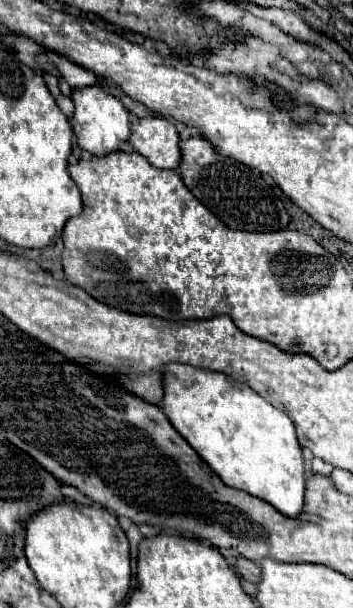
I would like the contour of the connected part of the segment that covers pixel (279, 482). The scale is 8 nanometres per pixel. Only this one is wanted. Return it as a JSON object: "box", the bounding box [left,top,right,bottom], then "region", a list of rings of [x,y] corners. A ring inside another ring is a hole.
{"box":[162,364,306,516],"region":[[[170,364],[162,370],[162,410],[176,428],[176,432],[200,454],[200,458],[216,470],[222,482],[230,488],[244,490],[268,504],[272,504],[284,516],[298,516],[304,508],[304,490],[306,490],[306,476],[304,476],[304,458],[302,448],[296,440],[292,420],[272,404],[268,404],[262,396],[250,390],[244,384],[226,378],[222,372],[202,370],[194,366]]]}

